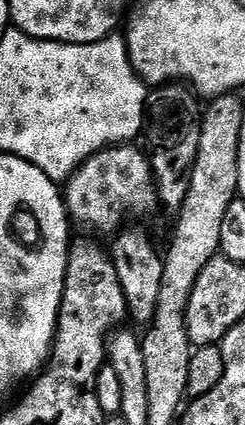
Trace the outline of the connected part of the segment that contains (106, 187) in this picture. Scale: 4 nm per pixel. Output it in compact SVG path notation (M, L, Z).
M131 143L117 144L95 152L66 181L62 195L73 225L81 224L92 232L116 234L121 231L127 212L137 212L144 216L147 212L157 211L156 186L152 182L152 168L148 165L148 157L139 147L132 147L136 146Z

